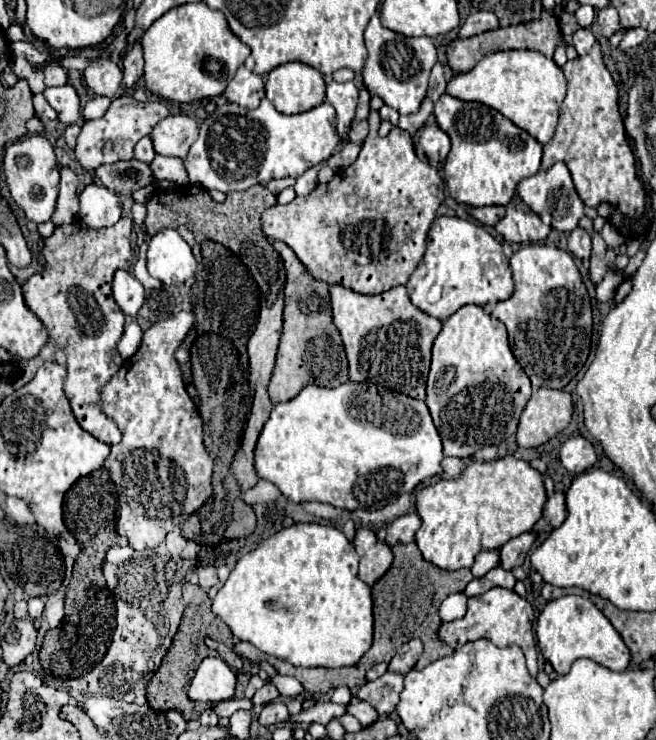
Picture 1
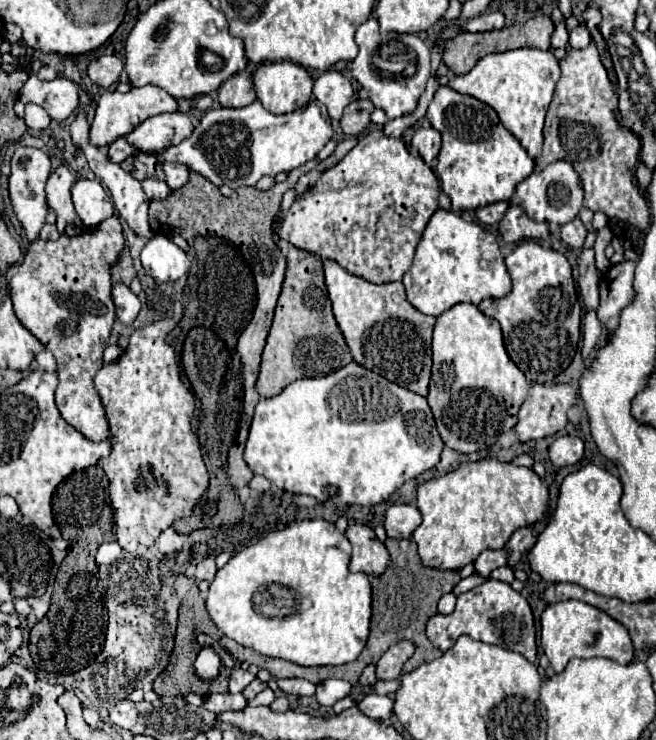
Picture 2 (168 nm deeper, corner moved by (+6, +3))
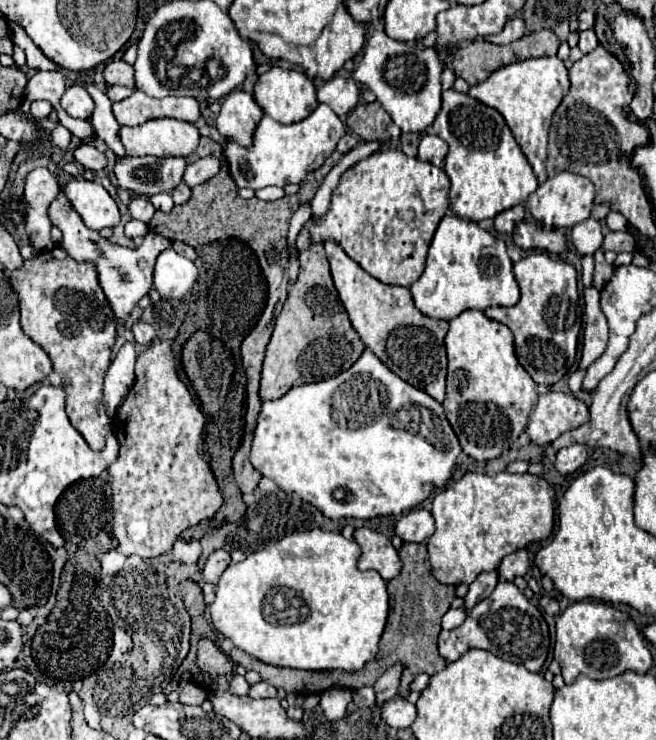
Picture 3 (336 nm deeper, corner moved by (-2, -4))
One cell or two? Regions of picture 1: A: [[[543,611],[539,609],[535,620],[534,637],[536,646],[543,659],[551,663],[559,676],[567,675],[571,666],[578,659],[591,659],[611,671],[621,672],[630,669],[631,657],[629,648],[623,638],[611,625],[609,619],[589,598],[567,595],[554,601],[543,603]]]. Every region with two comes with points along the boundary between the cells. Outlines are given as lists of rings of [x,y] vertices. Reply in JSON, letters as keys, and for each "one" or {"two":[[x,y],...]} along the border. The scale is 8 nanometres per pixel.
{"A":"one"}

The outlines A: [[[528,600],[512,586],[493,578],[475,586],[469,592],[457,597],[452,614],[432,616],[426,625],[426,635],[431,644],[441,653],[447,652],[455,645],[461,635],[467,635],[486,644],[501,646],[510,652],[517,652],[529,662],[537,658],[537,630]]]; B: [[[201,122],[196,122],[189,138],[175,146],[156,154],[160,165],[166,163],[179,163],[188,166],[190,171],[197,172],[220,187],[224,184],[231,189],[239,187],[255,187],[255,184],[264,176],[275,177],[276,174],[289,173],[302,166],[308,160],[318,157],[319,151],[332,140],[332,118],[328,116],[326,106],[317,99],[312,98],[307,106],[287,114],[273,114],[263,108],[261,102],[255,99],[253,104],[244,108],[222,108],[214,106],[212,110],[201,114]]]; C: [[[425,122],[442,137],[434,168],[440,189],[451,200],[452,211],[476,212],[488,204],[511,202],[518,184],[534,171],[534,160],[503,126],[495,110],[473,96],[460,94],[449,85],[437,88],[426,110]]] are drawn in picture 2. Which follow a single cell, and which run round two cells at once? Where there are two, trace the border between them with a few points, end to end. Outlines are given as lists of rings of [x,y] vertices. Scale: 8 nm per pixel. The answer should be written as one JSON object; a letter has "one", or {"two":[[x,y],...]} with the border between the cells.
{"A":"one","B":"one","C":"one"}

